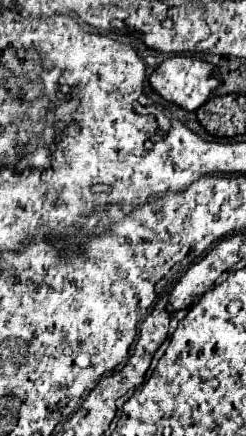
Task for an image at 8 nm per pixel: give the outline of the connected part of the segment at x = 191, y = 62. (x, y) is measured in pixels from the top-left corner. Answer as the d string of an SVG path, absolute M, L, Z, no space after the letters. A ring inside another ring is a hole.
M170 57L166 59L152 75L150 75L150 87L156 91L160 97L166 101L186 109L186 111L196 111L204 101L210 99L218 85L218 69L212 63L200 61L196 57Z

